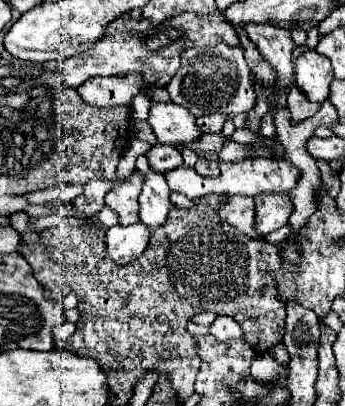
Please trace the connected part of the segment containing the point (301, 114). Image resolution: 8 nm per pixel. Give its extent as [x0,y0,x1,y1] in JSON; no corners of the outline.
[286,85,320,121]

